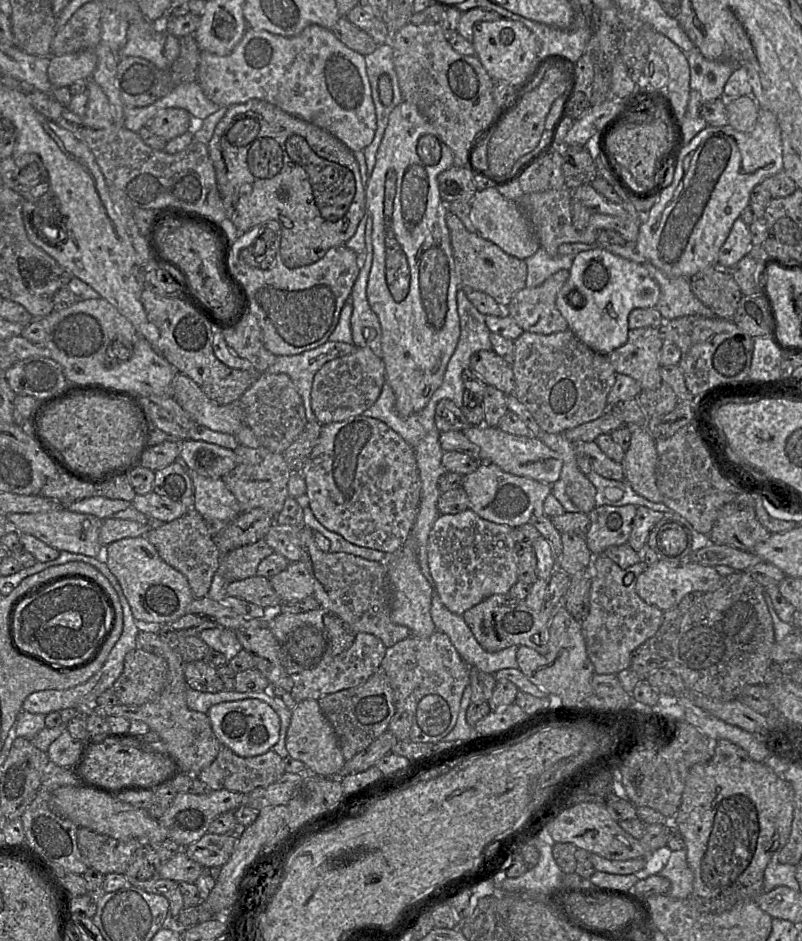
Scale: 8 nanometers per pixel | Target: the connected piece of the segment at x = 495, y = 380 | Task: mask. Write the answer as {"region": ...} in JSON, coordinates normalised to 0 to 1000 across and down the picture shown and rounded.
{"region":[[[599,372],[587,378],[585,392],[607,409],[616,410],[630,420],[641,418],[642,403],[638,389],[612,372]]]}

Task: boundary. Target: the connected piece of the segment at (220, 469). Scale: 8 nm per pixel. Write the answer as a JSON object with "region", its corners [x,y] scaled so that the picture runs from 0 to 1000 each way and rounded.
{"region":[[[227,469],[223,488],[234,499],[262,508],[278,508],[294,495],[292,478],[254,469]]]}

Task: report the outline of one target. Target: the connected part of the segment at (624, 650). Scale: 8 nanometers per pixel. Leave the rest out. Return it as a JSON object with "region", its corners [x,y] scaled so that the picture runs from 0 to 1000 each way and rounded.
{"region":[[[753,590],[742,591],[736,603],[736,642],[732,655],[723,661],[731,693],[739,706],[742,716],[767,716],[784,710],[788,694],[820,671],[828,650],[822,646],[803,640],[792,628],[793,614],[808,604],[802,597],[796,597],[781,605]]]}

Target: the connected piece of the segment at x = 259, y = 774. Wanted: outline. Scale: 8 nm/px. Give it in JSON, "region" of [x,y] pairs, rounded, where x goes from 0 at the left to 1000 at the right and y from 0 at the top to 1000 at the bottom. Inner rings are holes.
{"region":[[[277,793],[267,809],[241,825],[257,833],[262,840],[286,840],[300,844],[310,844],[319,837],[339,833],[354,821],[353,806],[339,796],[327,802],[300,804],[284,794]]]}

